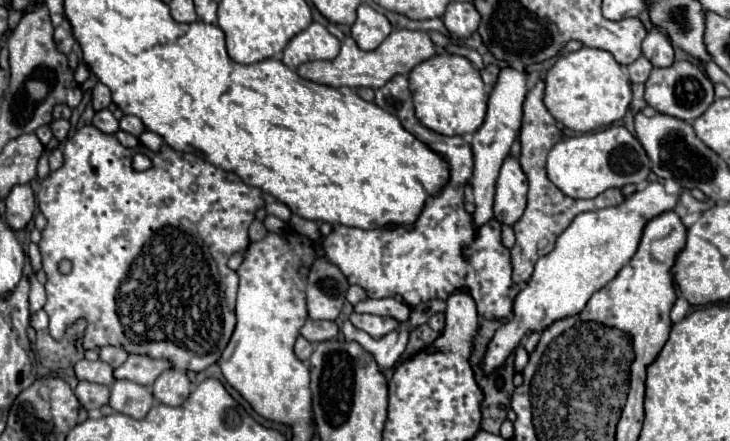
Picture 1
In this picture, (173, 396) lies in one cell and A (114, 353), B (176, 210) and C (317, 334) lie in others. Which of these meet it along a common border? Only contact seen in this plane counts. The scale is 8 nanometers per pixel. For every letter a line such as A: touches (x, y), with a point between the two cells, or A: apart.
A: apart
B: touches (178, 369)
C: apart

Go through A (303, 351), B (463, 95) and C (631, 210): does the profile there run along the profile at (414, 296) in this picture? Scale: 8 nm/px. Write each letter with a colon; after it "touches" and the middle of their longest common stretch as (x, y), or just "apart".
A: apart
B: touches (419, 119)
C: touches (512, 303)

